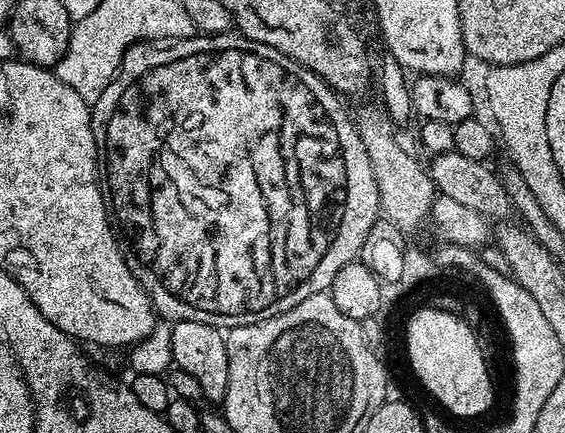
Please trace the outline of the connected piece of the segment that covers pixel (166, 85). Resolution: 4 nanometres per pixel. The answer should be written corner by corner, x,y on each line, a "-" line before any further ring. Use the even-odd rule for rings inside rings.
237,32
184,38
158,49
162,48
163,50
156,51
151,58
146,58
143,62
131,57
125,69
119,73
118,77
111,80
108,88
104,88
100,100
92,103
90,115
98,149
100,174
104,179
106,205
118,245
122,247
122,258
128,264
132,276
136,276
142,291
150,298
155,311
163,319
174,322
199,322
209,326
229,328
256,324
272,316
280,316
288,312
288,308
296,308
300,300
308,300
308,296
329,291
332,280
336,280
336,272
340,272
344,264
353,262
359,257
369,229
380,217
376,176
372,176
372,164
368,160
368,152
364,152
364,144
360,144
358,128
354,125
351,115
349,113
346,115
346,110
342,107
341,100
343,99
326,85
319,74
313,74
308,67
284,56
284,52
276,52
276,48
268,48
268,44
260,44
251,38
244,38
-
124,150
154,150
154,154
146,160
146,154
140,152
134,158
130,156
128,160
128,154
122,154
-
238,216
256,224
252,228
254,230
258,228
264,234
262,236
264,240
260,240
264,244
266,244
266,226
268,226
268,250
270,250
270,260
274,264
276,274
274,274
274,286
260,288
258,276
254,274
252,264
250,264
250,254
240,254
238,256
240,264
238,268
236,264
232,264
232,272
224,270
228,262
222,260
220,278
224,278
224,296
232,306
230,308
232,316
224,318
224,316
218,316
218,310
214,314
214,306
218,300
218,242
224,242
222,238
224,238
226,226
238,224

